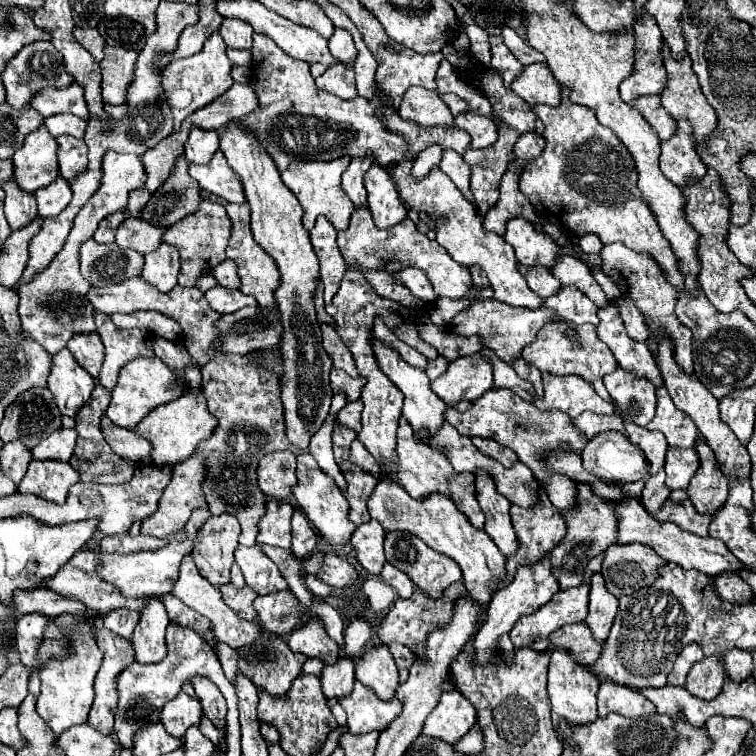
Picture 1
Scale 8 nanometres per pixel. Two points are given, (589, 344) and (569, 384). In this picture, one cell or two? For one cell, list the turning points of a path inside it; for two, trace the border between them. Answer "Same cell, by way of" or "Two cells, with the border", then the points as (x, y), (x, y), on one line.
Two cells, with the border (542, 373), (549, 373), (555, 376), (577, 375), (584, 379), (584, 381), (587, 381), (602, 399), (608, 397)

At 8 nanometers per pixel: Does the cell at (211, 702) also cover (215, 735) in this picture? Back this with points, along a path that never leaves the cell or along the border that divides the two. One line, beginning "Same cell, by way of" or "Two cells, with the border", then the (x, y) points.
Two cells, with the border (203, 716), (208, 717), (208, 719), (210, 719), (210, 721), (212, 721), (212, 723), (214, 723), (216, 727), (218, 727), (218, 729), (225, 730)

